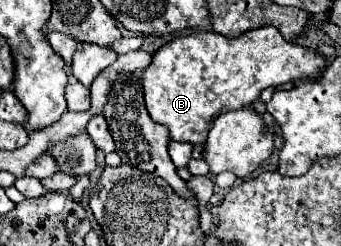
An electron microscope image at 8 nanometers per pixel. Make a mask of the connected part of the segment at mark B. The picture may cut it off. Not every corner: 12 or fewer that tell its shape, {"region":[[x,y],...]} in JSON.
{"region":[[275,27],[177,37],[153,53],[145,107],[173,141],[325,57]]}

